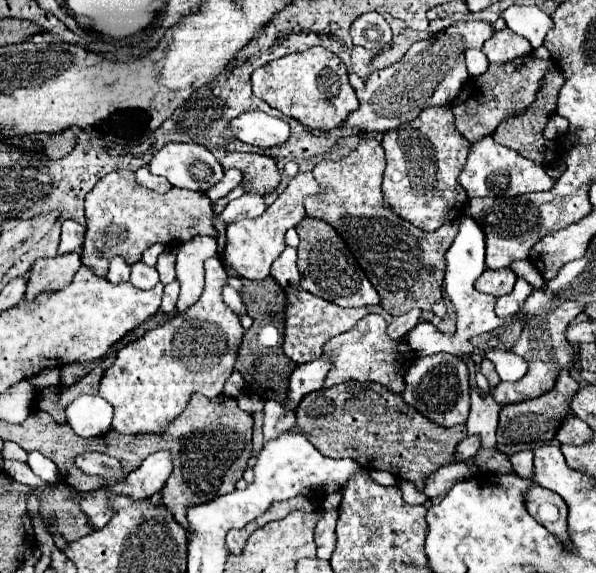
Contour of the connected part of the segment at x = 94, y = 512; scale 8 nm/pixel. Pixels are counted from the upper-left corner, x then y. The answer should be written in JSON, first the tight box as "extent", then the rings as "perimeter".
{"extent":[80,488,112,528],"perimeter":[[[104,488],[96,490],[96,492],[86,492],[82,494],[82,502],[80,502],[80,510],[84,514],[88,514],[90,522],[94,528],[100,528],[108,522],[108,518],[112,516],[112,506],[108,506],[106,500],[106,492]]]}

